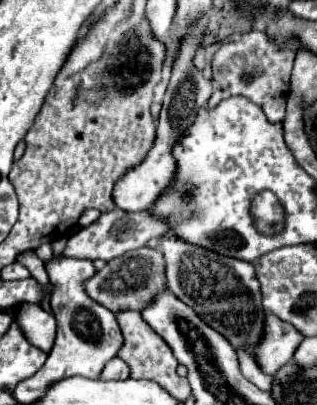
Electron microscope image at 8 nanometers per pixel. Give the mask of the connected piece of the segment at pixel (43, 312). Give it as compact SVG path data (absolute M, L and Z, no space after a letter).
M22 306L16 312L18 324L28 334L28 340L44 352L52 350L56 338L56 322L54 316L42 306Z

